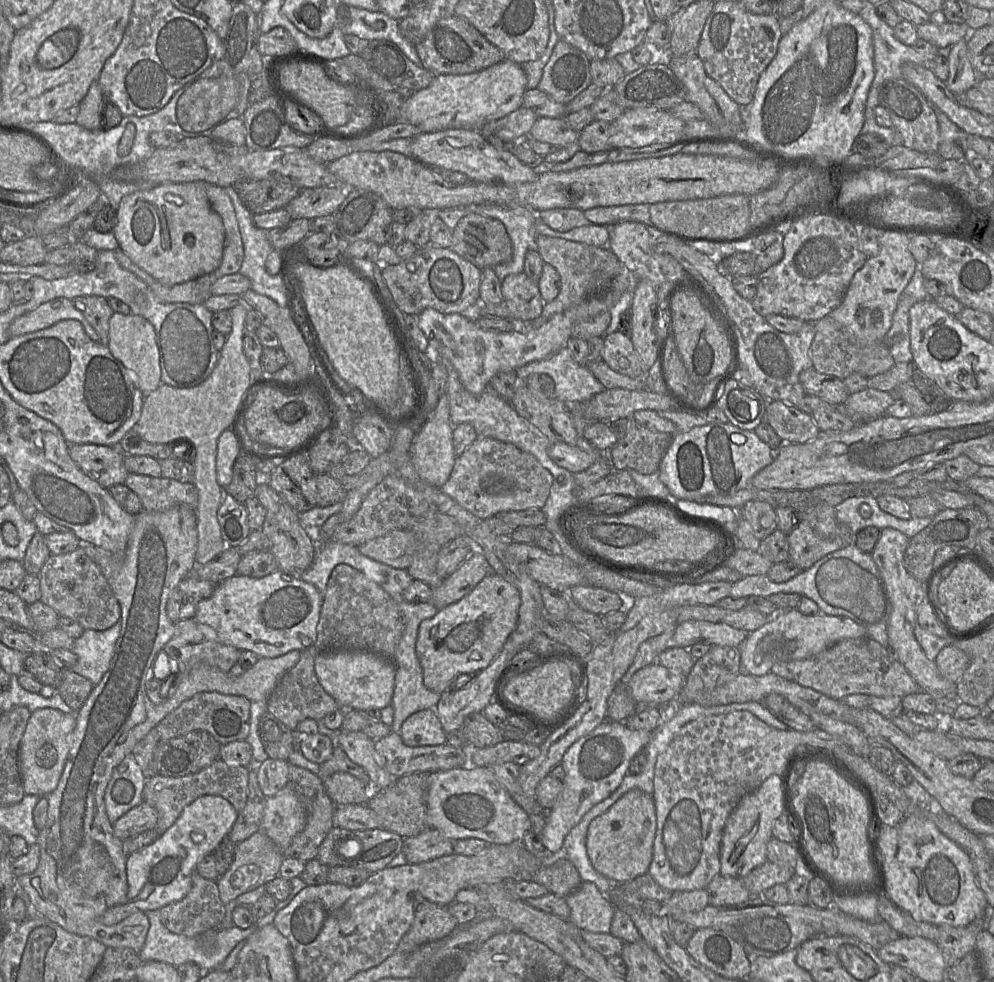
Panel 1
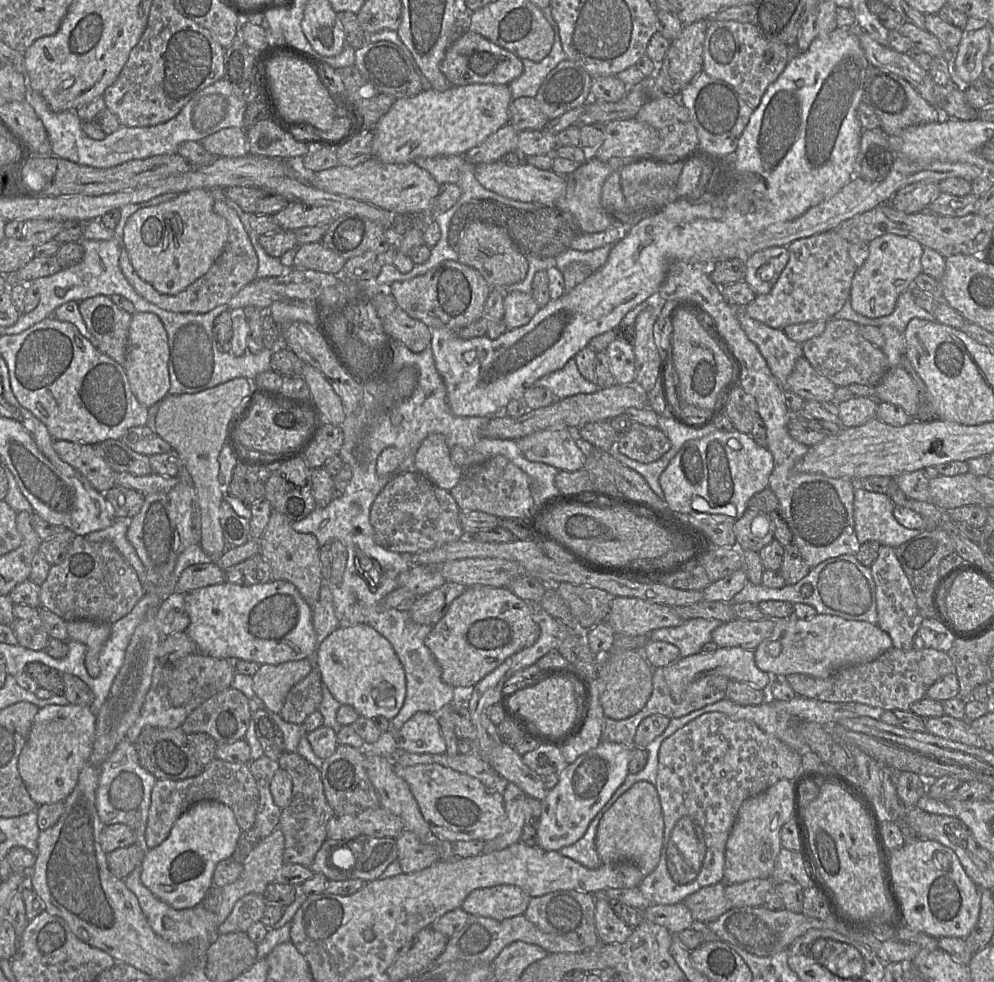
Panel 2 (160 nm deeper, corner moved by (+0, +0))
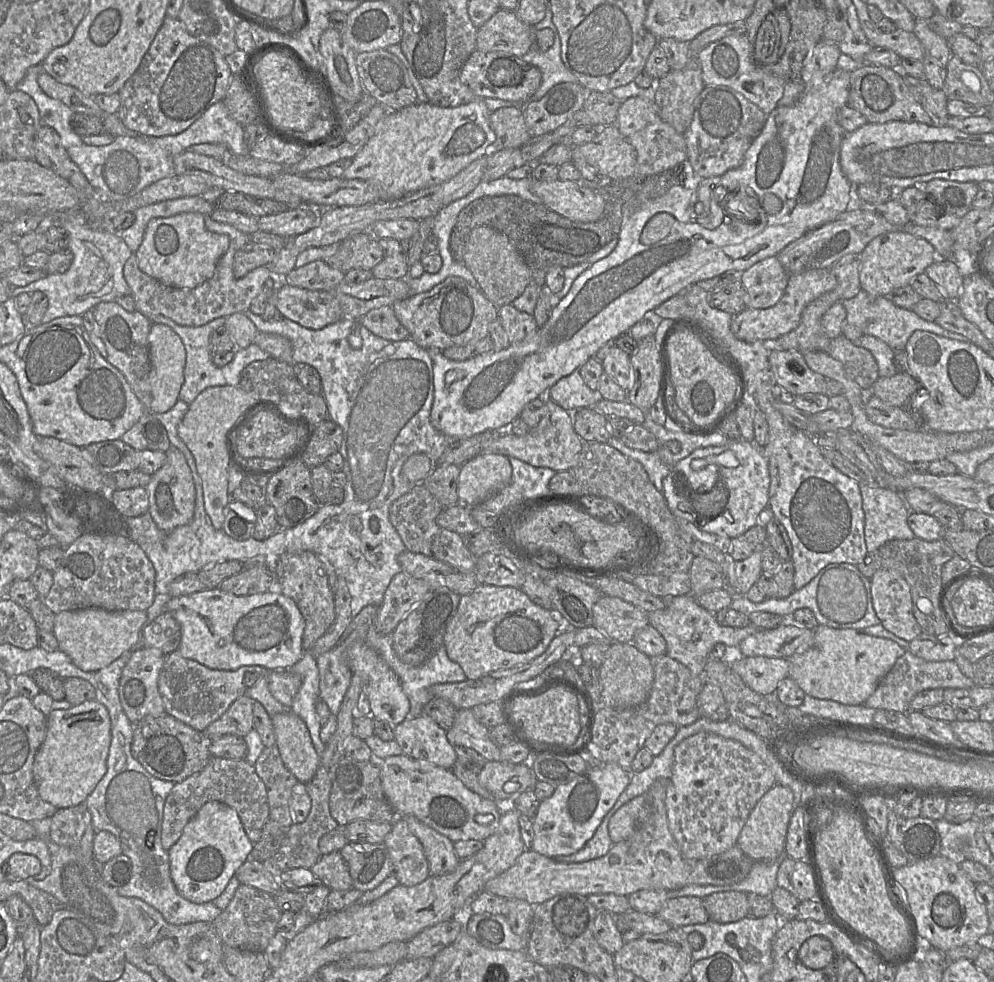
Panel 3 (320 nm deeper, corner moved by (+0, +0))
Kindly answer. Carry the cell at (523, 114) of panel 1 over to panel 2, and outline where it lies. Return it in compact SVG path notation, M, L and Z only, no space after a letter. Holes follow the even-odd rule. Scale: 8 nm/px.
M507 123L482 143L467 151L464 158L473 165L500 161L505 154L516 151L518 134L512 125Z

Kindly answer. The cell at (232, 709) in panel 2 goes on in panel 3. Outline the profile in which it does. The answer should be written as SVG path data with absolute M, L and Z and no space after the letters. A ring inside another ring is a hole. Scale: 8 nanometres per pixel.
M247 695L240 696L218 720L206 728L205 734L210 739L224 735L244 738L254 728L254 701Z

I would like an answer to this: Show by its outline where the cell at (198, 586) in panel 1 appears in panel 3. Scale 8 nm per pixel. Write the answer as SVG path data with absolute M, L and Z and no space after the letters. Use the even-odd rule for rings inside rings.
M164 610L142 629L139 646L156 648L165 655L178 649L181 641L181 627L170 612Z

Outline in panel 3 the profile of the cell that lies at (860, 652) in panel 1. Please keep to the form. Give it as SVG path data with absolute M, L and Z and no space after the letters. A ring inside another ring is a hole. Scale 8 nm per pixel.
M909 650L895 662L892 669L879 682L874 693L863 705L876 710L896 710L902 713L910 711L910 702L913 697L928 689L967 689L974 687L974 680L966 677L959 669L955 660L927 661L915 656Z

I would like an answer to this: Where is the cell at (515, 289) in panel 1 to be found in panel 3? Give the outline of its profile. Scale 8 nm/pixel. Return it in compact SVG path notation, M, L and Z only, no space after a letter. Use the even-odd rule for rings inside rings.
M511 304L499 308L499 318L510 344L533 336L538 329L534 315L519 311Z

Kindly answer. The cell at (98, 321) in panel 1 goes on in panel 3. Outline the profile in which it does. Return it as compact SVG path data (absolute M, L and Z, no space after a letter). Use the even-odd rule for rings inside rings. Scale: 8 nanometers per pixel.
M113 301L97 304L92 313L99 327L99 336L107 350L106 360L122 373L145 410L149 411L152 401L148 343L151 321L140 312L128 312Z

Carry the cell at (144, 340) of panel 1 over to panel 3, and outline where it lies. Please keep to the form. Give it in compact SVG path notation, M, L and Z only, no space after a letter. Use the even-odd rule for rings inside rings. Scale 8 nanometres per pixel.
M152 323L148 334L148 343L150 356L149 383L152 394L148 412L158 414L170 410L180 400L179 392L184 382L186 351L180 337L171 328L160 323Z

